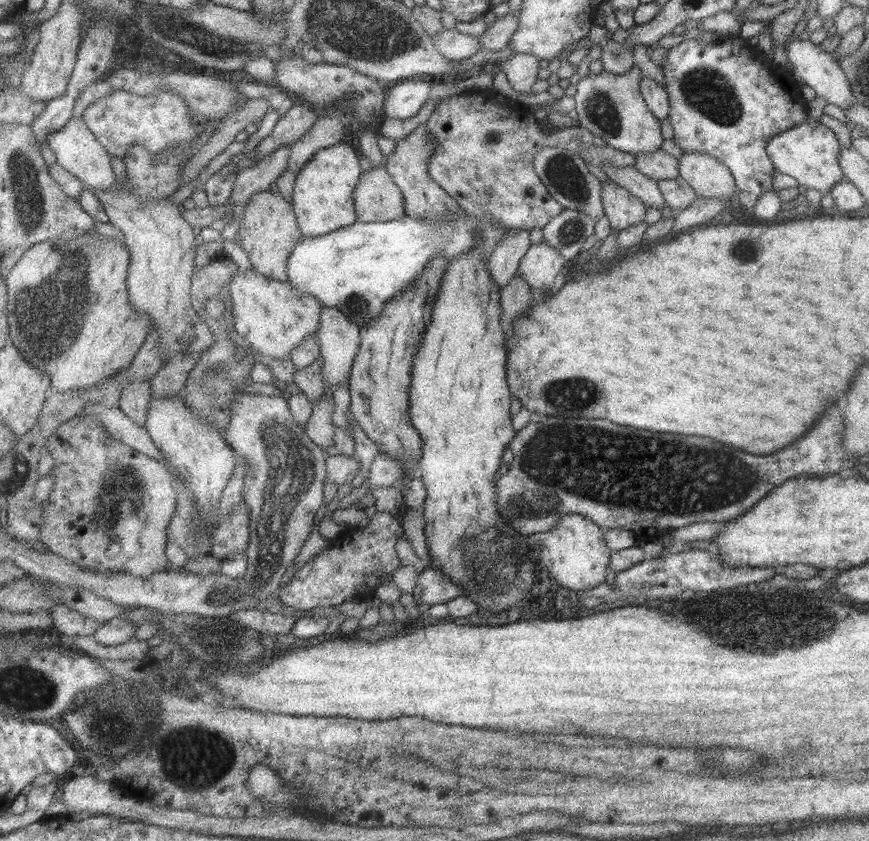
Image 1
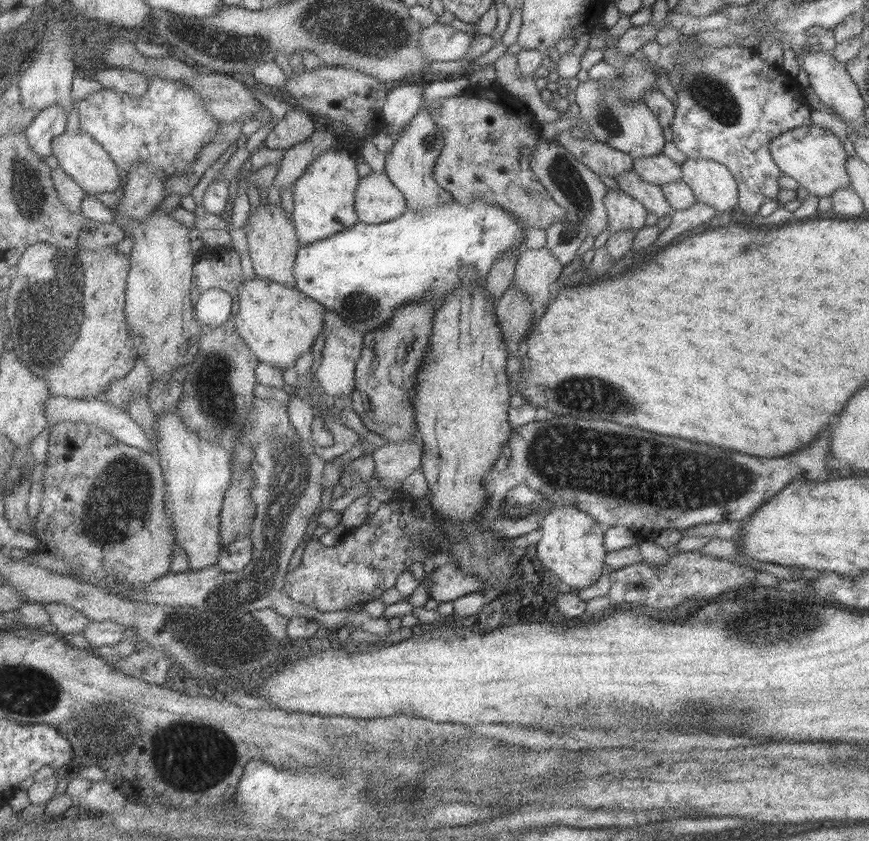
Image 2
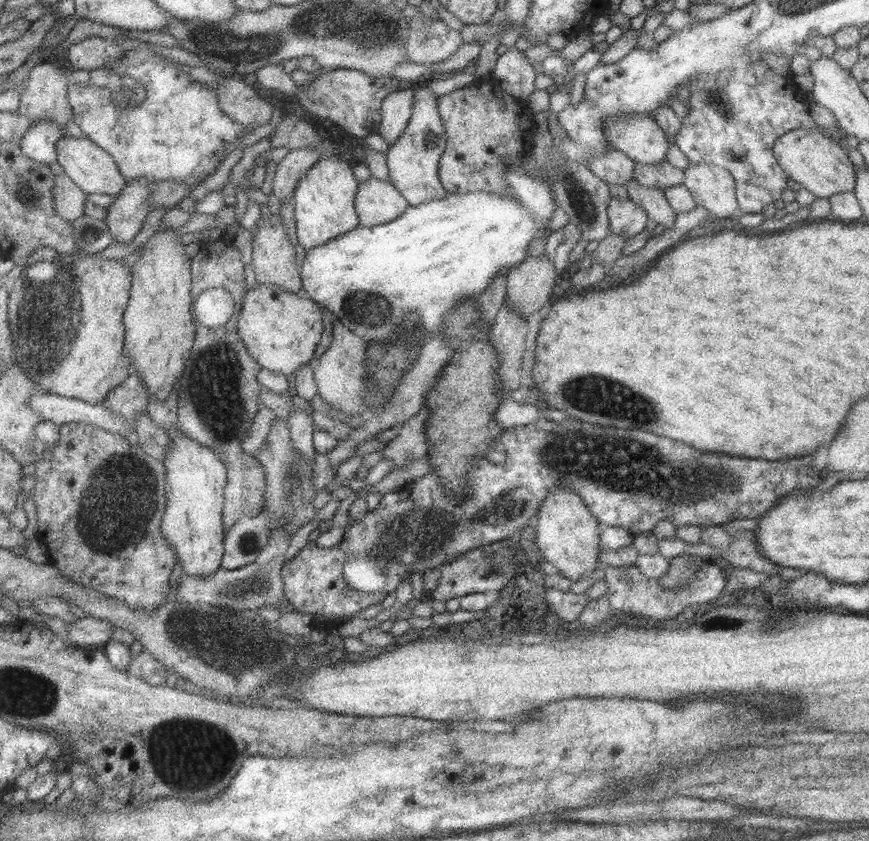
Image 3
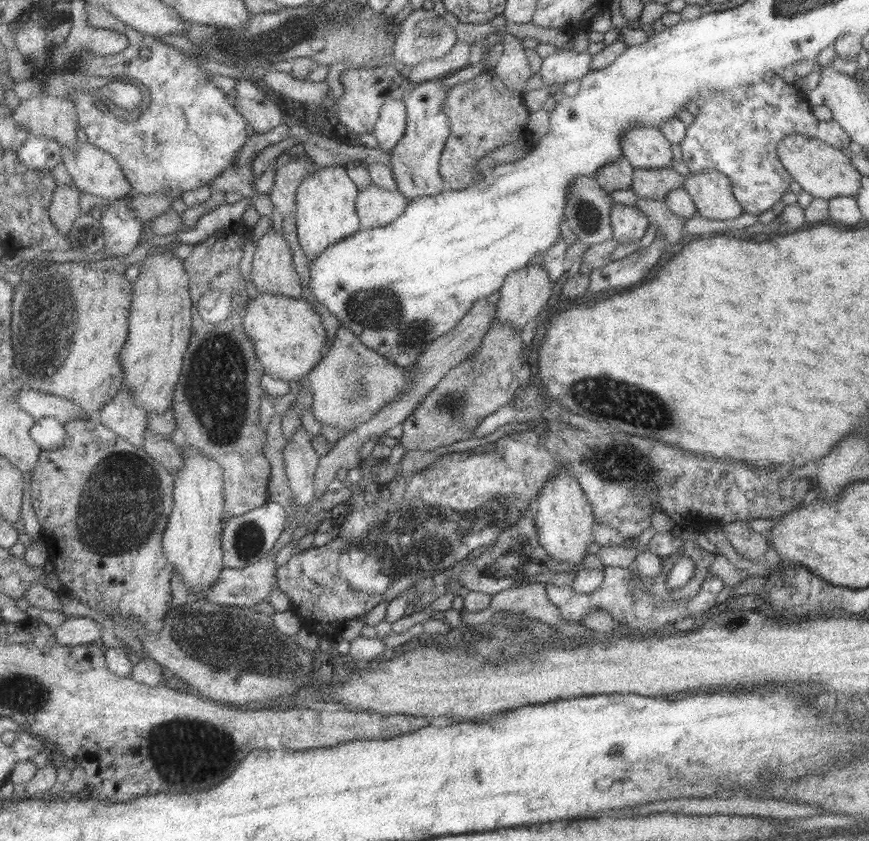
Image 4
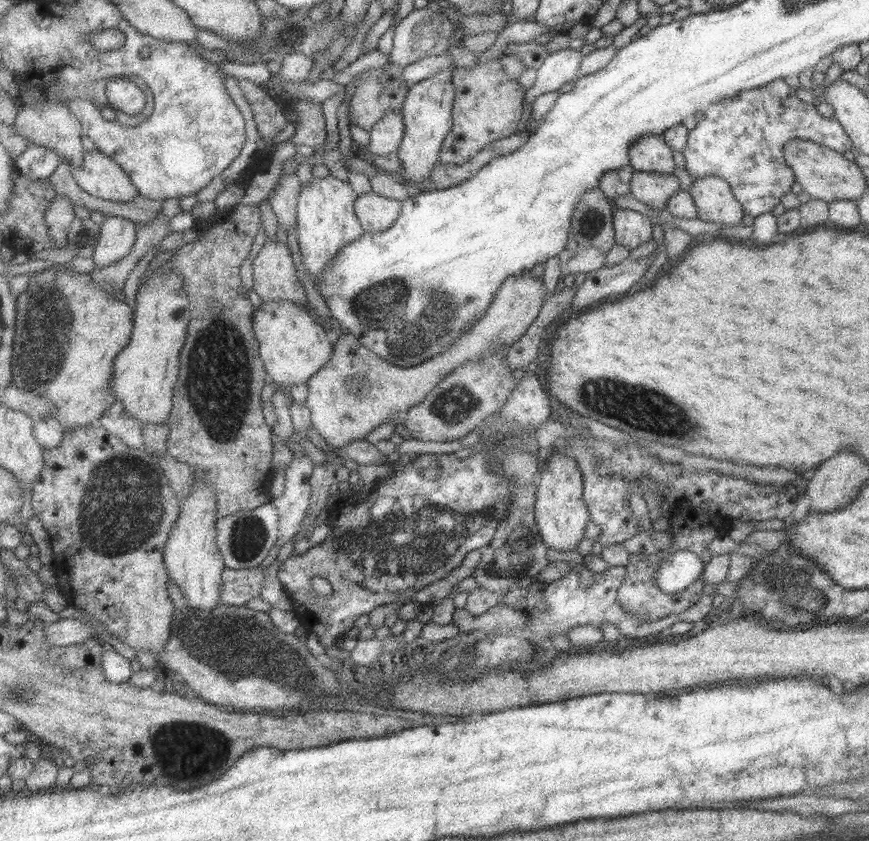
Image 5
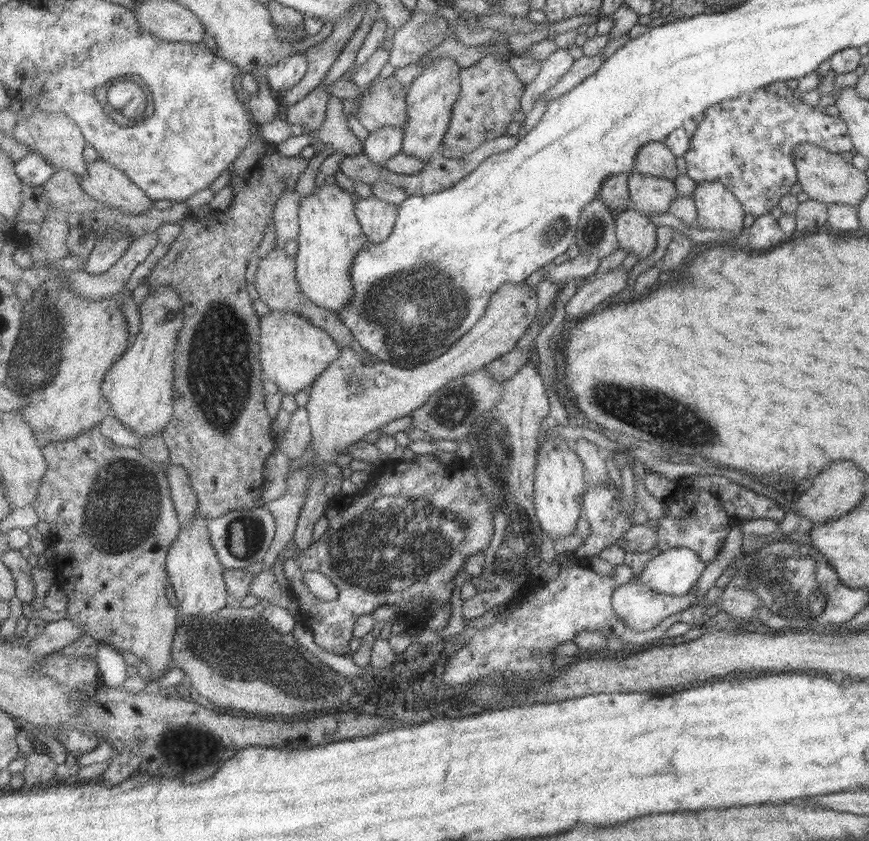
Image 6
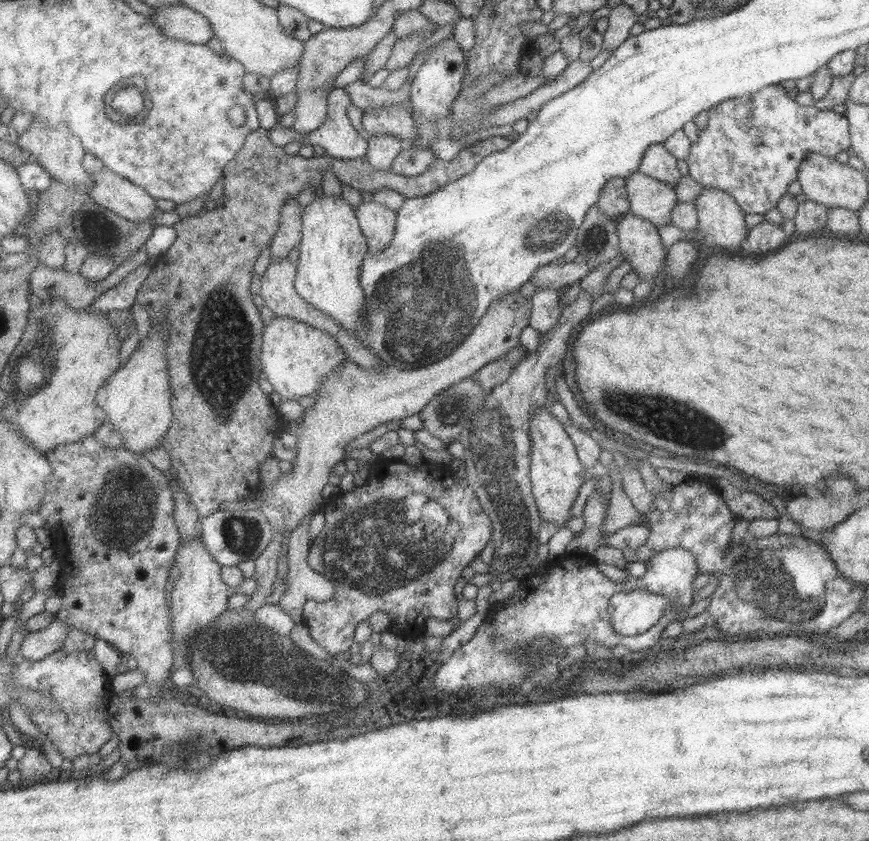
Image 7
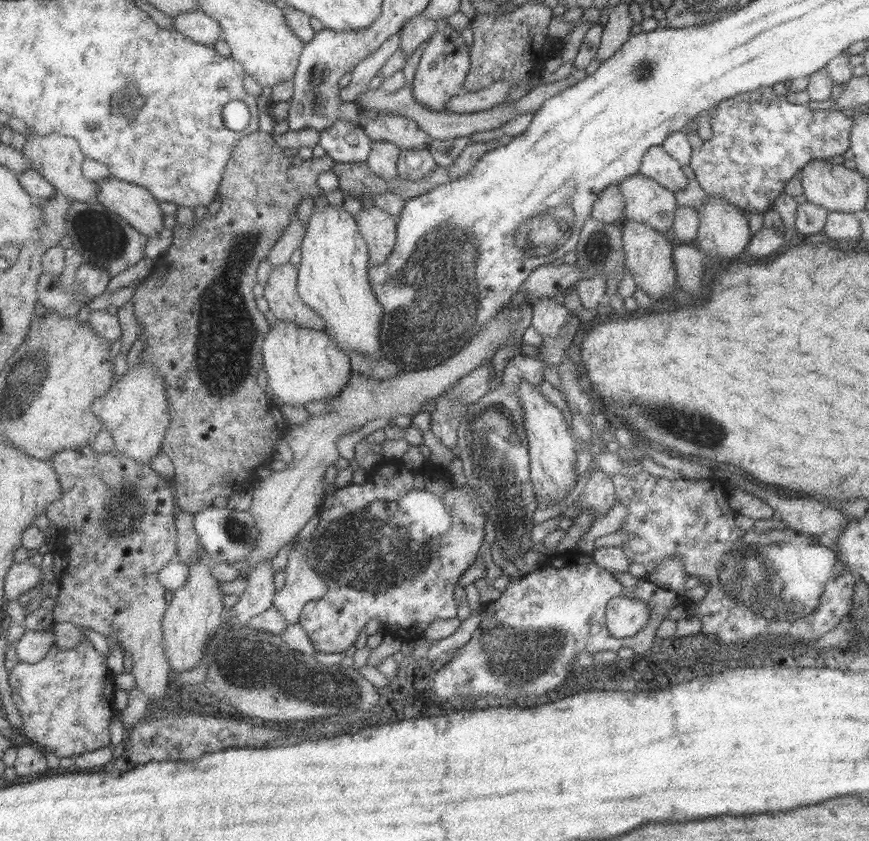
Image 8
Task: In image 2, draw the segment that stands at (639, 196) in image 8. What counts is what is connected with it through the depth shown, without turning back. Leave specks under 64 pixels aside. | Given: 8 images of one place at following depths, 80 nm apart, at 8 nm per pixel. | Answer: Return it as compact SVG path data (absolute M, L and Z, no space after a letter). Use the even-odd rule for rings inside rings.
M662 152L632 159L632 168L644 181L659 186L681 178L680 166Z

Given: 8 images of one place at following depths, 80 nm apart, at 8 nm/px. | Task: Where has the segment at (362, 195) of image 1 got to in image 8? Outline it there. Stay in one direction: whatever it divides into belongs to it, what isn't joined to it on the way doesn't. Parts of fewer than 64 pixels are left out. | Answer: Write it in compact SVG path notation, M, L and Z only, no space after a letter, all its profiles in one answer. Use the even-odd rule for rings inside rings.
M375 204L363 207L357 220L368 242L372 265L387 264L398 243L398 220Z

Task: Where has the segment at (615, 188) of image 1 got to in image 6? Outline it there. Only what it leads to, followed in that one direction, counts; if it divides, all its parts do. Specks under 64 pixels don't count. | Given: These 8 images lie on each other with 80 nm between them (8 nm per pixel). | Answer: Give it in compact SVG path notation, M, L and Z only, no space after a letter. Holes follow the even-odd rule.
M634 208L614 214L614 233L618 247L624 250L626 254L634 254L639 260L650 255L655 248L655 228L656 226L649 221L648 217L637 212Z

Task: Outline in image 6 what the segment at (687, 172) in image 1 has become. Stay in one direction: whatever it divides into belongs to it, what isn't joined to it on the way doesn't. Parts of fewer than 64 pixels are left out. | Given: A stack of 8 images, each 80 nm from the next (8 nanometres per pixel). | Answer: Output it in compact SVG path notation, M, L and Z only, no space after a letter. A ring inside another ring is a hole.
M702 182L693 189L692 199L696 208L696 222L701 229L717 229L732 232L732 240L722 242L733 244L734 238L743 226L744 212L740 202L720 182Z

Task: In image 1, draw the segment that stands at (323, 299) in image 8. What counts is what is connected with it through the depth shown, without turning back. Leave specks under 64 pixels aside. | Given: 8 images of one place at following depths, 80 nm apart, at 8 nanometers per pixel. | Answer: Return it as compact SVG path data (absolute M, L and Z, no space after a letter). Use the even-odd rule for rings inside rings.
M343 141L312 156L296 176L292 201L303 236L325 236L359 221L354 194L364 173L359 152Z

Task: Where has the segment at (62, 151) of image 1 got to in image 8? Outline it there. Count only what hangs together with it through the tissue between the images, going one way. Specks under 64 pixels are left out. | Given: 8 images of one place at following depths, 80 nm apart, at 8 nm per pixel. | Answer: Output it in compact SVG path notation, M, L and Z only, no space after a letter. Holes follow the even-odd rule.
M109 175L98 183L100 191L95 199L104 204L111 212L130 222L137 230L146 234L147 238L157 236L165 228L163 218L166 213L161 208L160 200L157 200L147 188L121 180L115 175Z

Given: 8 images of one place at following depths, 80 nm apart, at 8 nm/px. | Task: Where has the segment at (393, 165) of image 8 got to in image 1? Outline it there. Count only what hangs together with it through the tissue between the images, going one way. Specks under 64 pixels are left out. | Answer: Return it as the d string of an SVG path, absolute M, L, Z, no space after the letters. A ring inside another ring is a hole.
M419 77L397 83L388 91L386 117L407 120L419 114L423 103L429 100L434 78Z

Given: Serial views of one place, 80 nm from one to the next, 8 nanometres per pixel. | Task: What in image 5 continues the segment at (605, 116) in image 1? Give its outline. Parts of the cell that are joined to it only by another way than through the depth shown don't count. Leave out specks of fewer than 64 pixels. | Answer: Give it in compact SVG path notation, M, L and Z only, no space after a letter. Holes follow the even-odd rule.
M643 135L630 144L628 164L635 171L669 174L675 168L671 151L661 135Z

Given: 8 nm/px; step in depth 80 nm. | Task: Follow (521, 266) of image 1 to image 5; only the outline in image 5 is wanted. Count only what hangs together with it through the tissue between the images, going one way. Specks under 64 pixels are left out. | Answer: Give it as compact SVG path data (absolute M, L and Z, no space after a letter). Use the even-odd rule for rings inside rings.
M525 274L505 278L485 314L463 338L449 350L414 367L397 366L361 344L352 332L343 333L334 343L333 358L307 382L306 404L311 409L312 425L317 434L340 451L351 442L363 440L396 412L409 412L410 408L421 403L449 371L457 370L463 363L478 361L489 351L501 352L509 348L535 320L546 299L542 277Z

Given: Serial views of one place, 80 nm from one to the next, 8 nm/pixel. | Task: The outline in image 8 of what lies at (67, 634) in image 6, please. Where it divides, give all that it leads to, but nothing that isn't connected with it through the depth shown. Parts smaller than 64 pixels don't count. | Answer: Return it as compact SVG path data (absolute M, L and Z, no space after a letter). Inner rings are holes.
M53 627L46 631L26 629L15 647L15 652L20 662L33 665L41 662L54 646Z

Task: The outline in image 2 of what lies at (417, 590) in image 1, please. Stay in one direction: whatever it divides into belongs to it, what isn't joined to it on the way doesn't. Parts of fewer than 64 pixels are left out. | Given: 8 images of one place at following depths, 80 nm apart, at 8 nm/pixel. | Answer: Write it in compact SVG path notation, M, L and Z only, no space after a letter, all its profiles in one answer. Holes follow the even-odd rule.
M454 559L439 560L428 578L428 599L437 603L451 602L467 593L481 592L484 583L476 576L461 575Z

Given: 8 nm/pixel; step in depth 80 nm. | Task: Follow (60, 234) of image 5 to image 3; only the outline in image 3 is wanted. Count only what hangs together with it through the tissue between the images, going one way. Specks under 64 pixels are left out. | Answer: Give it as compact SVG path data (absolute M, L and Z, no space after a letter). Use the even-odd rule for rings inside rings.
M65 172L57 175L54 186L57 212L72 223L86 215L87 193Z

